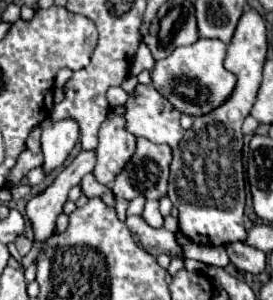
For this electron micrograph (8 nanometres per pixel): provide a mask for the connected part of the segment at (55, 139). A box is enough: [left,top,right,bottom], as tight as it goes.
[40,117,80,173]

